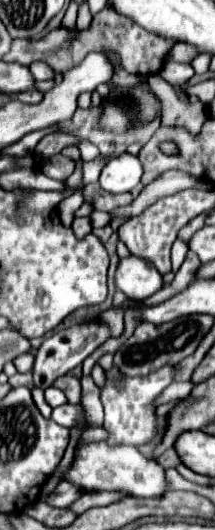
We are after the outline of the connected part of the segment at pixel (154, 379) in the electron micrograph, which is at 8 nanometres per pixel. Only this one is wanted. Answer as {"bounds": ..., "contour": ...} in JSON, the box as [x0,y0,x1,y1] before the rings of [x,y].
{"bounds":[100,365,176,447],"contour":[[[176,365],[162,367],[160,371],[154,371],[146,377],[124,377],[124,379],[106,379],[106,385],[102,387],[100,399],[104,405],[104,429],[108,431],[108,443],[110,445],[132,445],[140,447],[146,443],[152,443],[152,439],[158,433],[158,417],[156,417],[156,397],[174,383],[176,377]]]}

